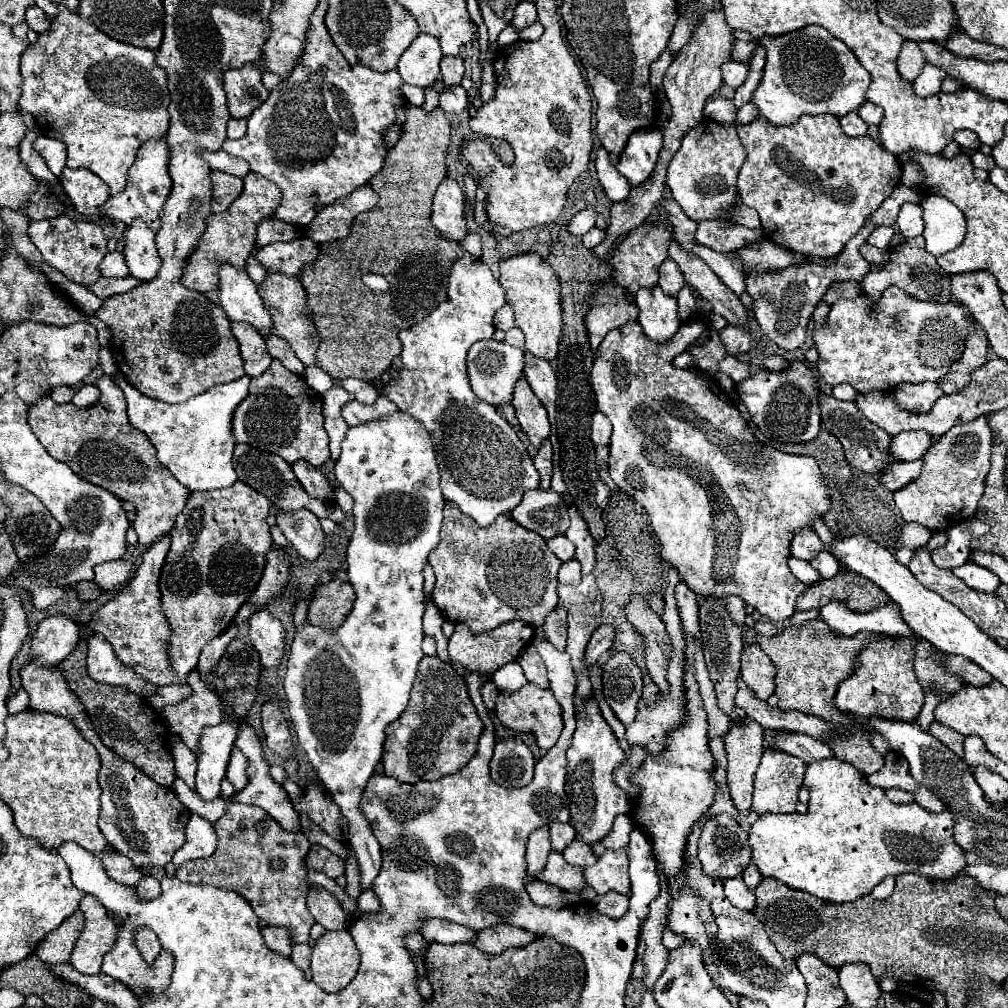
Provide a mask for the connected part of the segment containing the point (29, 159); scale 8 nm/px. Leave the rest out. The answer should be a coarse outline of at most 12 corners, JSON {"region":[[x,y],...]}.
{"region":[[40,131],[26,133],[20,159],[38,181],[56,185],[58,177],[48,171],[44,159],[32,149]]}

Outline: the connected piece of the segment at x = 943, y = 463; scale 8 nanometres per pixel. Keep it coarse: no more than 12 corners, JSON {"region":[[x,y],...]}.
{"region":[[982,415],[944,433],[894,491],[904,521],[948,531],[976,513],[990,469]]}

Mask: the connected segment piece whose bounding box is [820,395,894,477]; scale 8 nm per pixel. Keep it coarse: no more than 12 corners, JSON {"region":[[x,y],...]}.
{"region":[[820,395],[824,427],[848,465],[876,477],[892,437],[856,403]]}

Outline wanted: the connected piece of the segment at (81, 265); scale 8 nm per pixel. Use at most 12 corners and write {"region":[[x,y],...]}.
{"region":[[66,215],[30,223],[42,257],[94,283],[108,253],[102,227]]}

